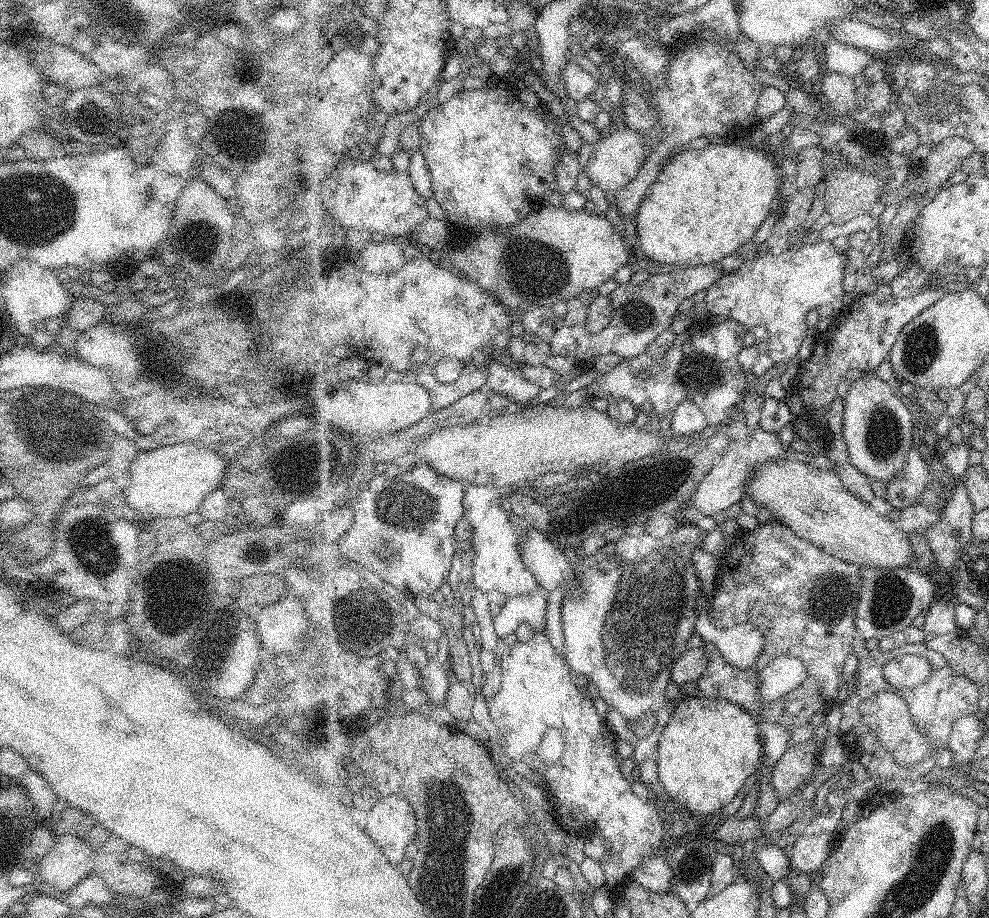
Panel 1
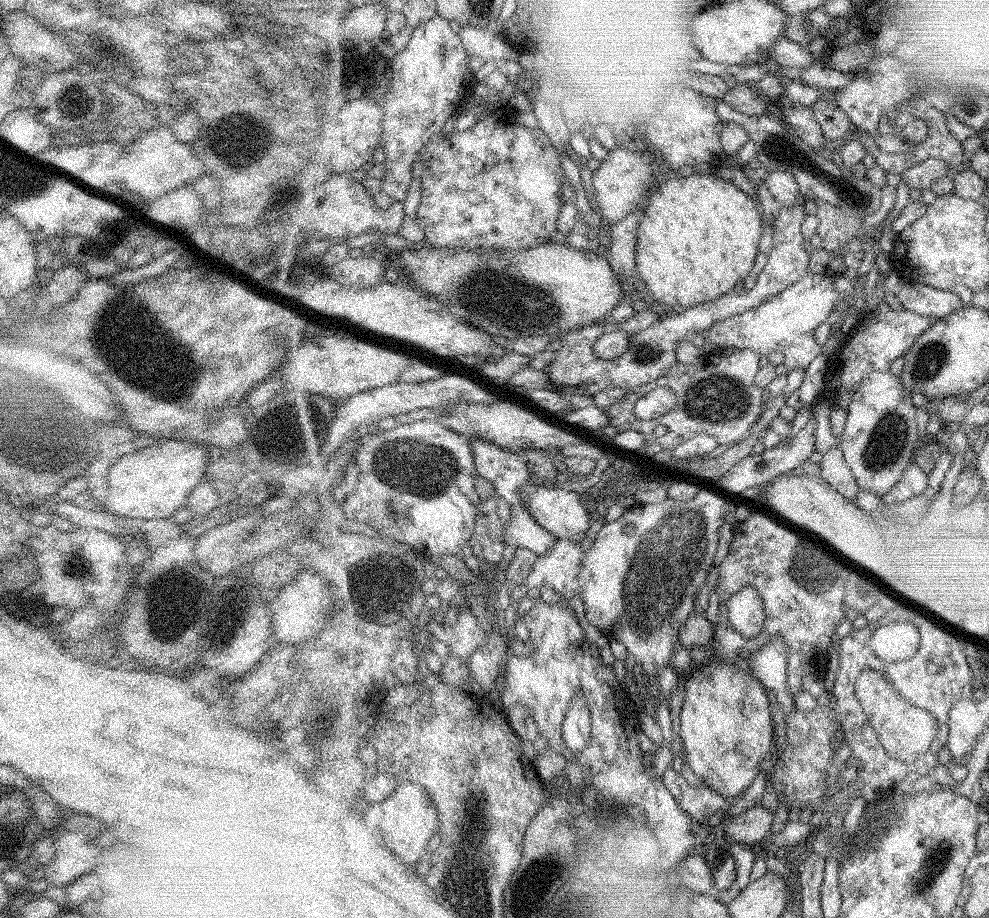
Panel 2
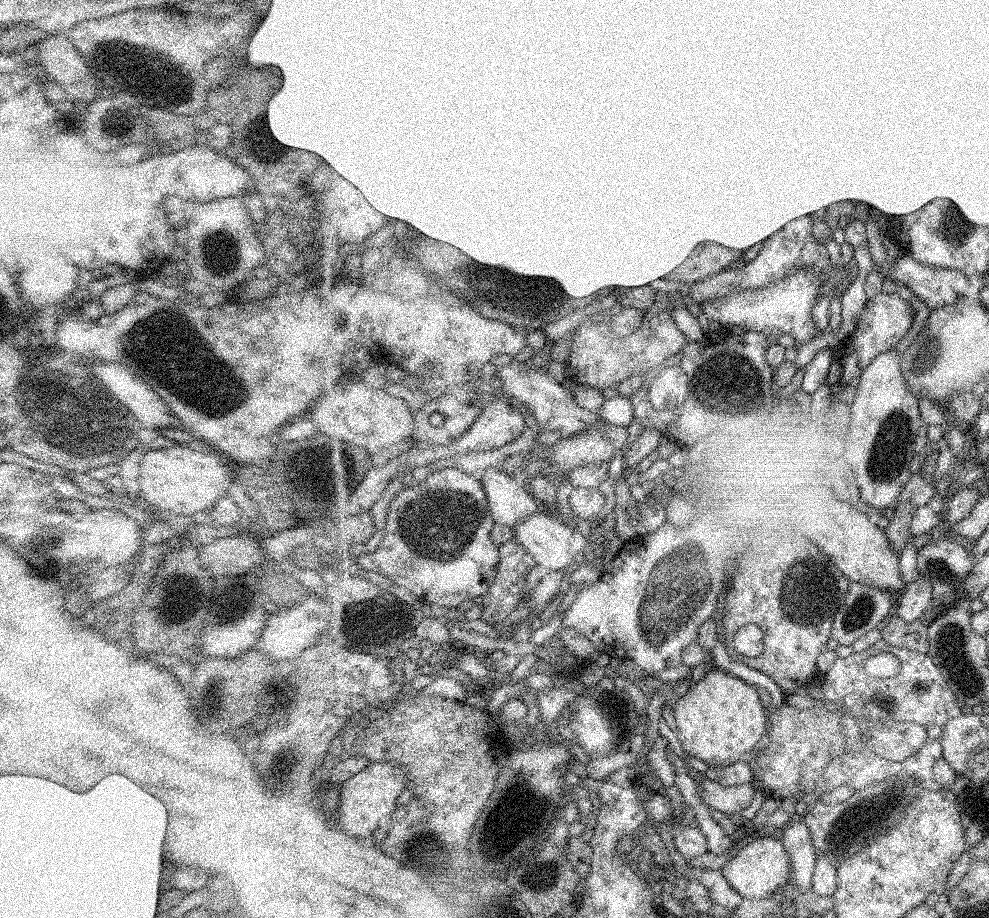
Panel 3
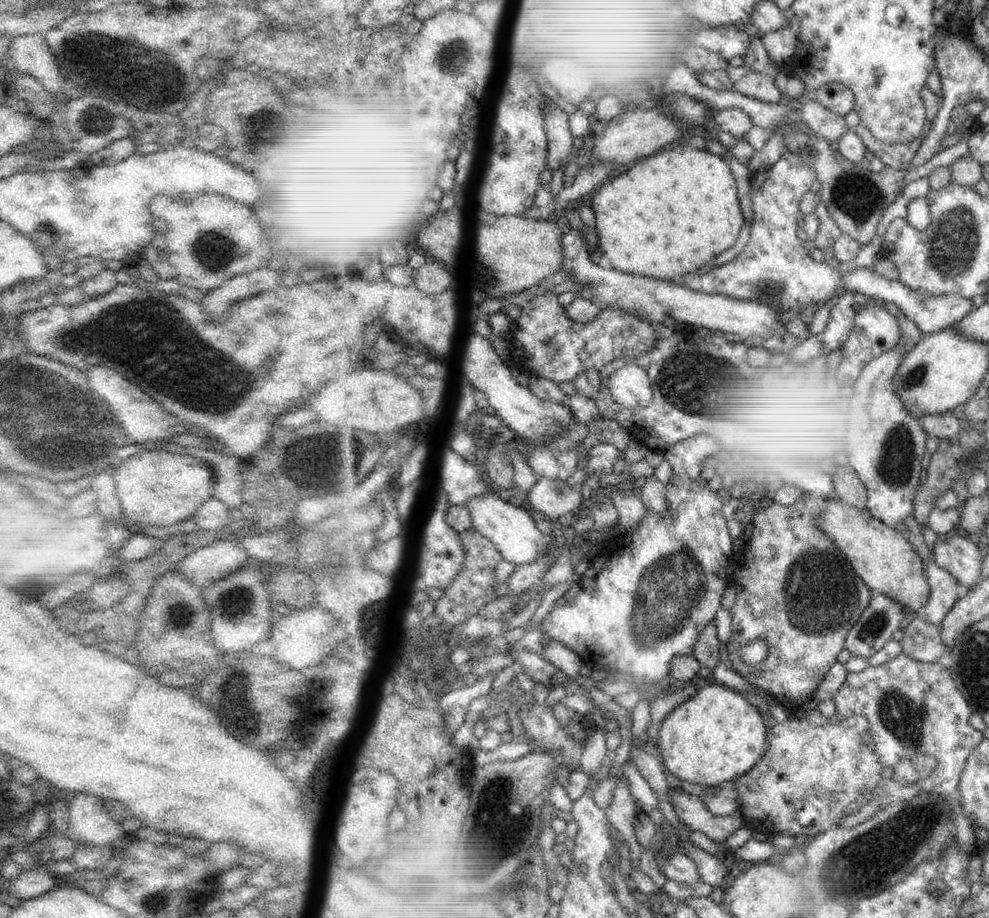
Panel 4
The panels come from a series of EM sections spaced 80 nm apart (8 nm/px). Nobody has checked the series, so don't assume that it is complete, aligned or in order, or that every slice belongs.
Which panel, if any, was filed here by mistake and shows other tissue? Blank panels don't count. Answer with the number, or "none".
none

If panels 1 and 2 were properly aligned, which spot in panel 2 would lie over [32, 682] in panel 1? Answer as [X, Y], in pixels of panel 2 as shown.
[27, 698]

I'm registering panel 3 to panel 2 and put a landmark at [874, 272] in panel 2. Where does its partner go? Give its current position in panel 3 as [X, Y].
[874, 244]

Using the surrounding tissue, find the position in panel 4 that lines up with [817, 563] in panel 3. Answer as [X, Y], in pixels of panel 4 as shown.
[827, 567]

